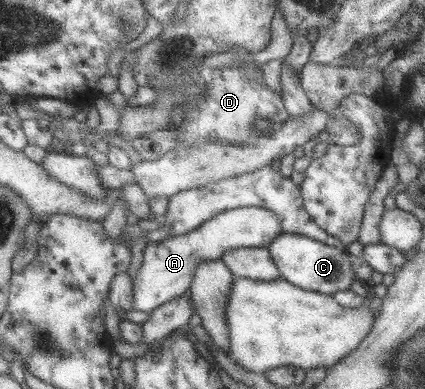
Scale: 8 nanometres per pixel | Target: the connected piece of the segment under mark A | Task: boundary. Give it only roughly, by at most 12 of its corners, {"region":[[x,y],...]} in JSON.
{"region":[[272,211],[218,213],[150,243],[133,309],[151,314],[191,289],[202,262],[281,232]]}

